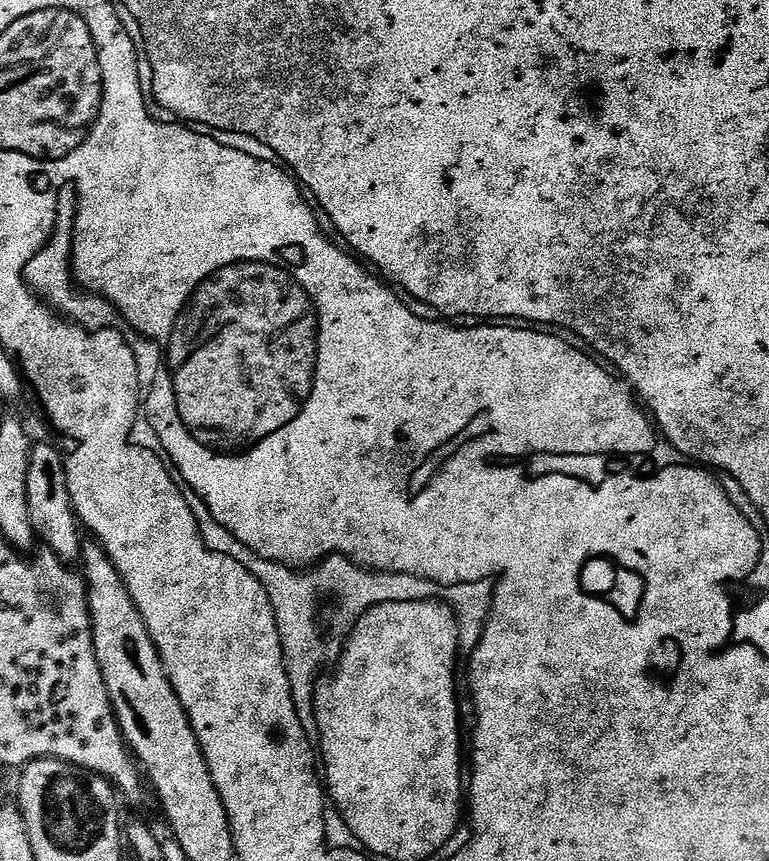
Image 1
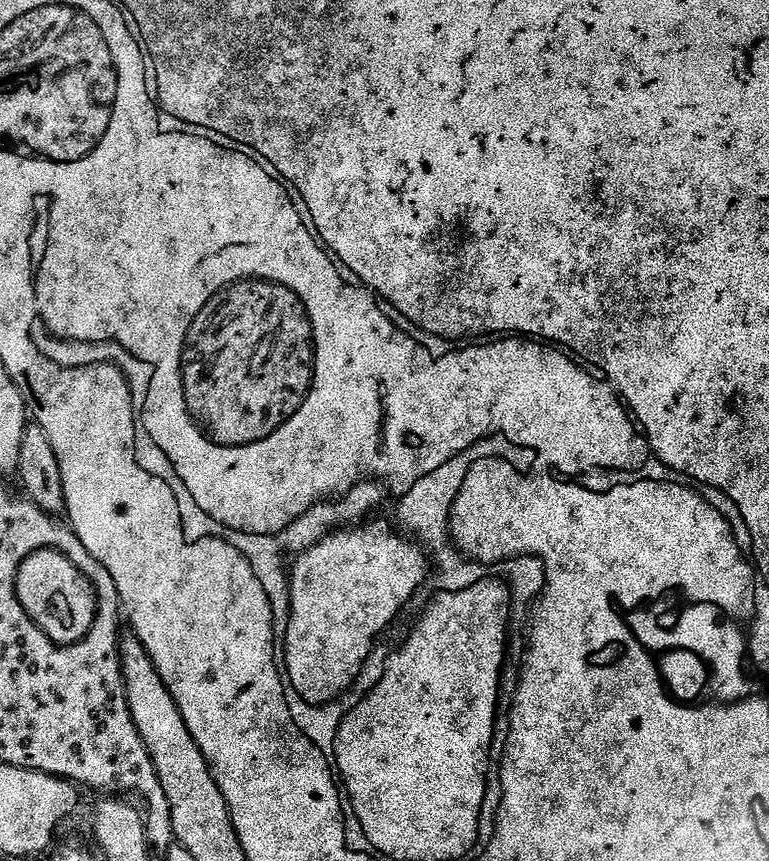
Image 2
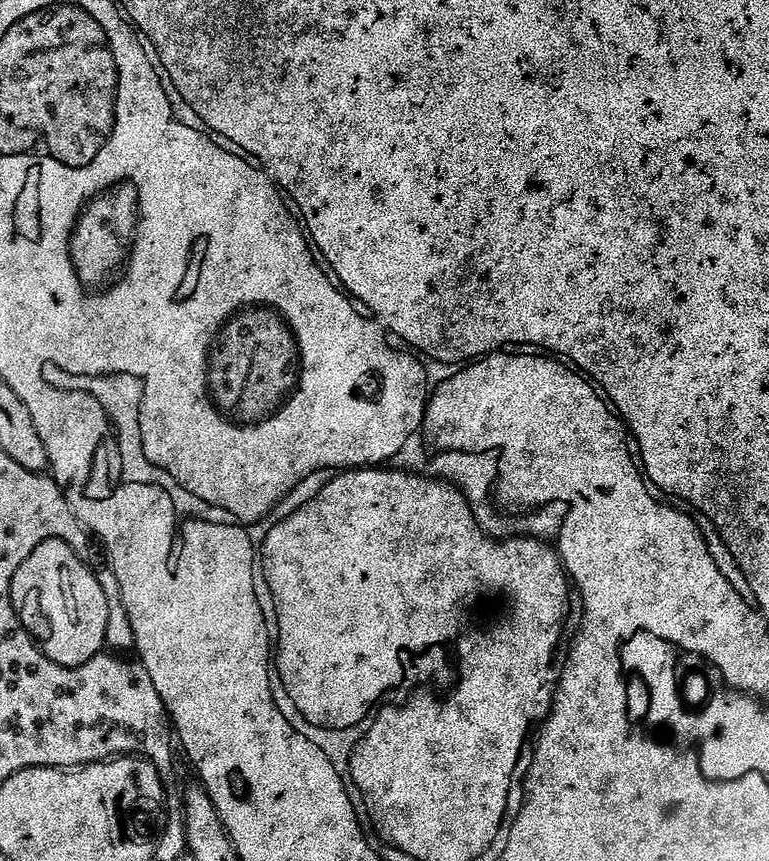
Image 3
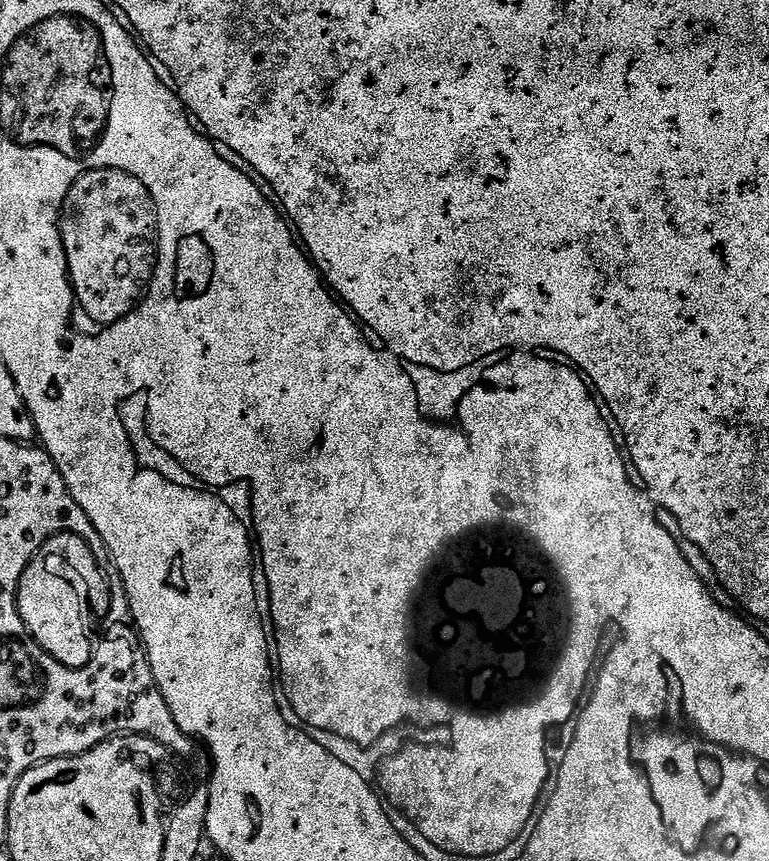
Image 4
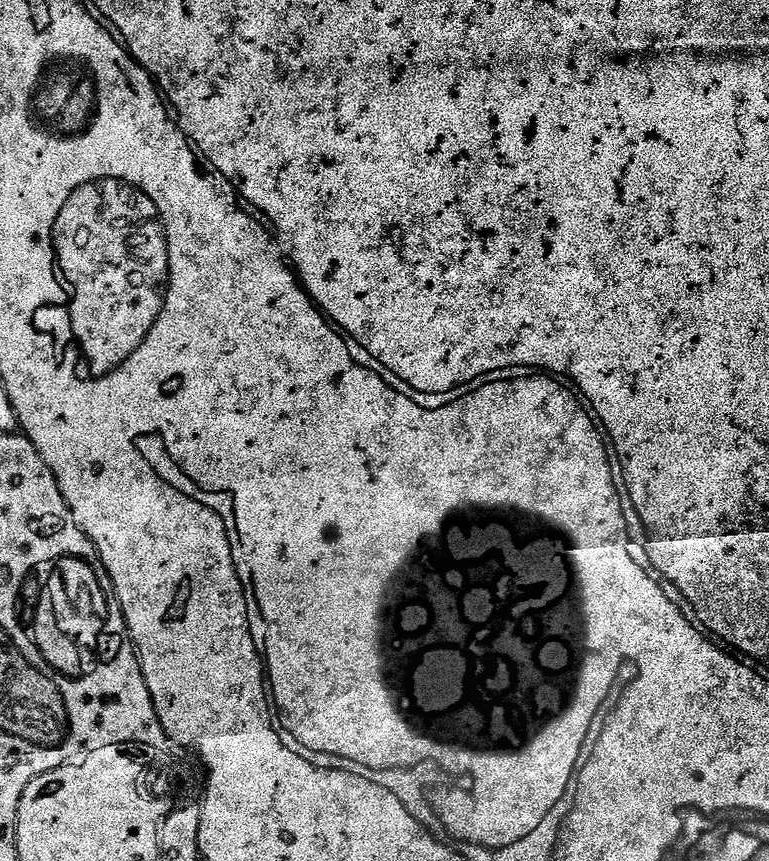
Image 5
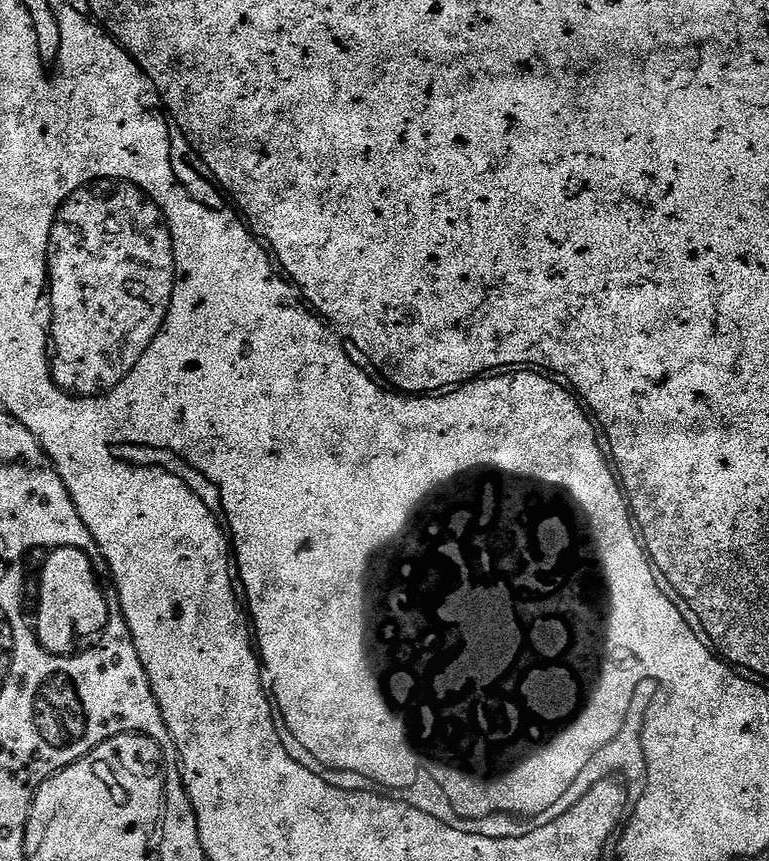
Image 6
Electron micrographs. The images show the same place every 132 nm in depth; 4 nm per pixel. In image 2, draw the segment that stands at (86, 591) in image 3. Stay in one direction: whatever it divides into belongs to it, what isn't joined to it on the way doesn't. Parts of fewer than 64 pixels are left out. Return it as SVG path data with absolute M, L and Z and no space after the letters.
M56 549L36 551L22 564L16 593L29 618L60 647L84 640L96 621L99 604L92 581Z

